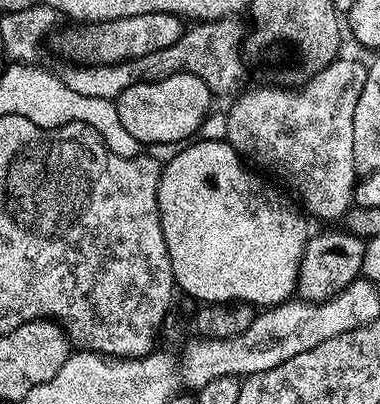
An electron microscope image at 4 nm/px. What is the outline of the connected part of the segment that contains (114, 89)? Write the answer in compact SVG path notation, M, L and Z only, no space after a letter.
M223 18L221 20L207 20L205 22L194 22L183 31L180 42L172 42L172 46L166 47L165 50L156 50L156 54L144 54L144 58L135 60L125 60L122 64L91 64L89 66L70 66L67 72L63 71L61 77L63 82L76 94L88 94L88 98L108 98L117 101L118 95L128 86L136 86L144 82L153 80L163 80L176 74L196 74L200 82L209 86L211 93L215 97L226 96L238 84L238 79L245 72L248 72L247 65L244 63L242 55L242 42L244 39L244 28L237 24L237 19Z

